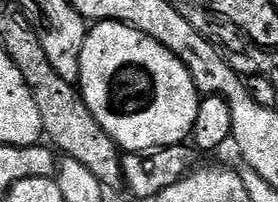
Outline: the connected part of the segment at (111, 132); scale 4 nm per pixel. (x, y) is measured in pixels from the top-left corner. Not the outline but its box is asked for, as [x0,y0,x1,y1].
[78,22,202,152]

